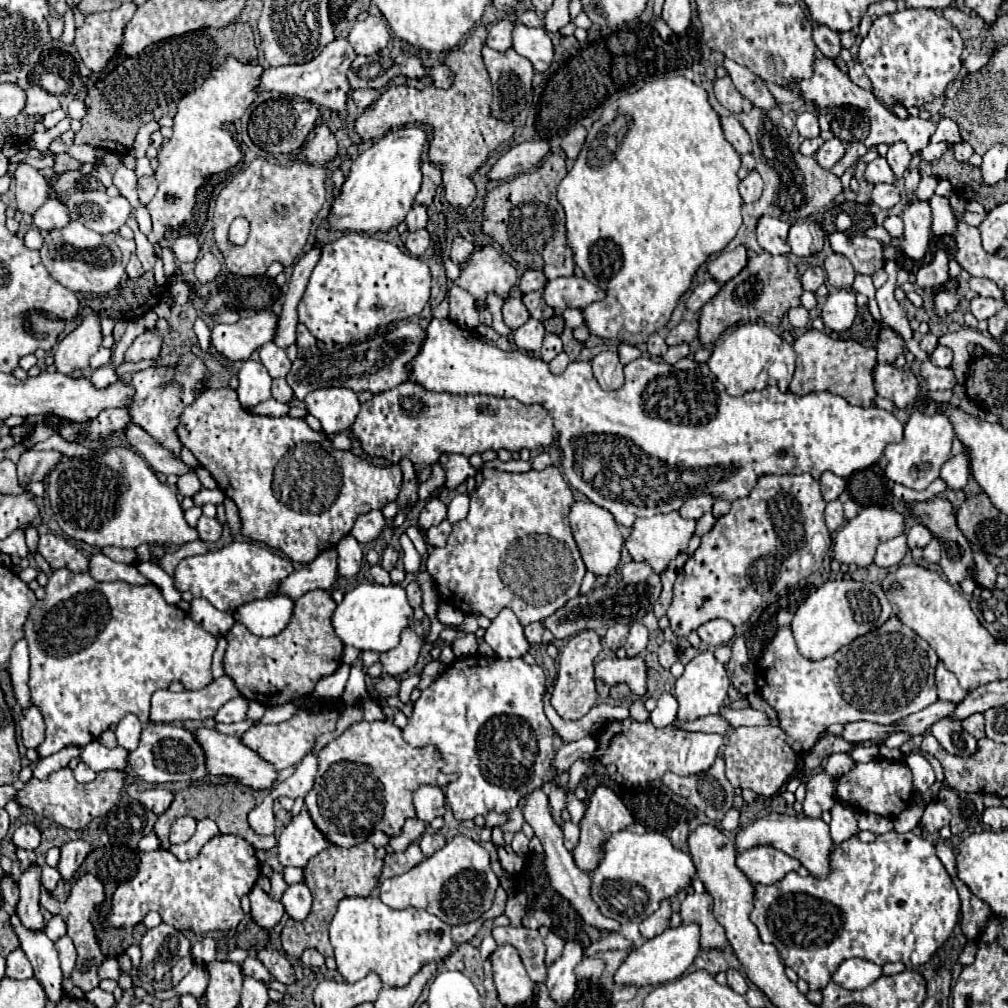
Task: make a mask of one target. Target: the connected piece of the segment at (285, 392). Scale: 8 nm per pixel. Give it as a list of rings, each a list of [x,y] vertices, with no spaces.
[[[283,378],[273,380],[271,392],[273,392],[273,398],[279,402],[291,402],[291,398],[293,398],[293,390],[289,388],[289,384]]]

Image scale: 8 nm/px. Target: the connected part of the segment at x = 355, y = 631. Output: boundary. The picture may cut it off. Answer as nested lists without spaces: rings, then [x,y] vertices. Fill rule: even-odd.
[[[375,582],[359,584],[353,590],[349,590],[343,600],[337,604],[333,612],[333,628],[335,634],[341,638],[343,644],[355,646],[357,650],[375,650],[375,652],[387,652],[393,650],[399,644],[399,634],[403,628],[407,628],[409,620],[413,618],[413,608],[409,606],[405,598],[405,590],[399,584],[381,586]]]

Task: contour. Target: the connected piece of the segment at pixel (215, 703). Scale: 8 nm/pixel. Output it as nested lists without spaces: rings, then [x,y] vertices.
[[[221,676],[217,680],[213,680],[209,686],[205,686],[203,690],[183,690],[179,694],[169,692],[169,690],[157,690],[151,698],[151,722],[185,722],[185,720],[207,720],[213,718],[215,712],[229,702],[231,698],[237,698],[239,690],[235,688],[235,684],[231,682],[229,676]]]

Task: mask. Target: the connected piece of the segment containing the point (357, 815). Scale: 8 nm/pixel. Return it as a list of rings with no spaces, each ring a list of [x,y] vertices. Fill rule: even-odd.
[[[383,720],[351,724],[337,740],[319,752],[317,760],[317,782],[305,796],[305,804],[315,826],[319,826],[333,844],[345,848],[361,844],[375,830],[387,836],[399,834],[403,822],[415,816],[411,794],[421,784],[445,786],[453,778],[441,772],[443,762],[433,746],[409,746],[401,730]]]

